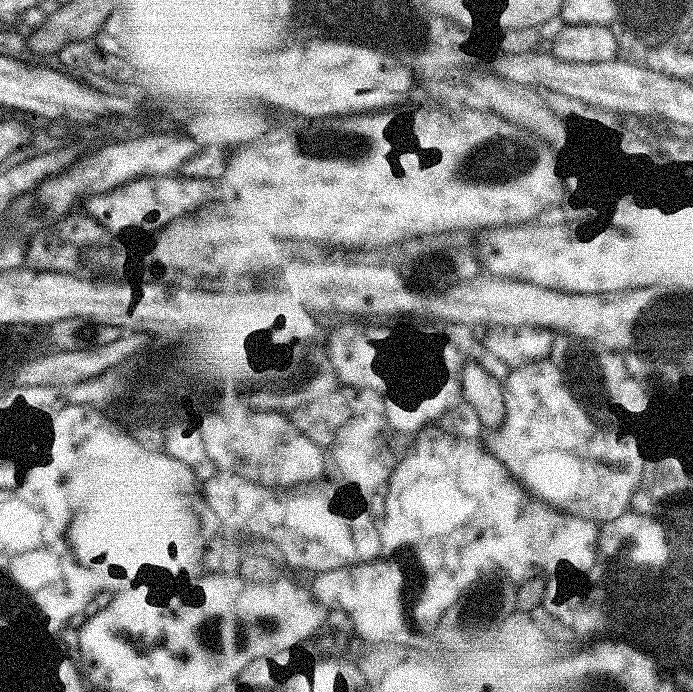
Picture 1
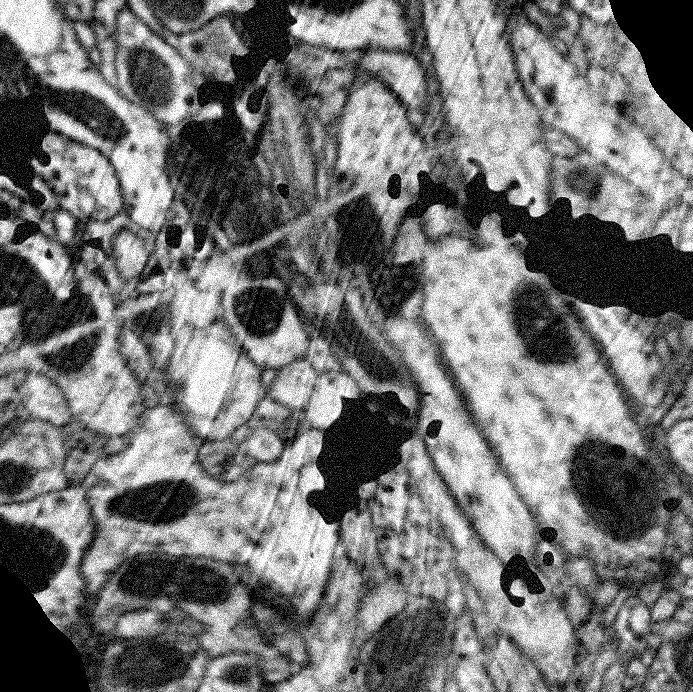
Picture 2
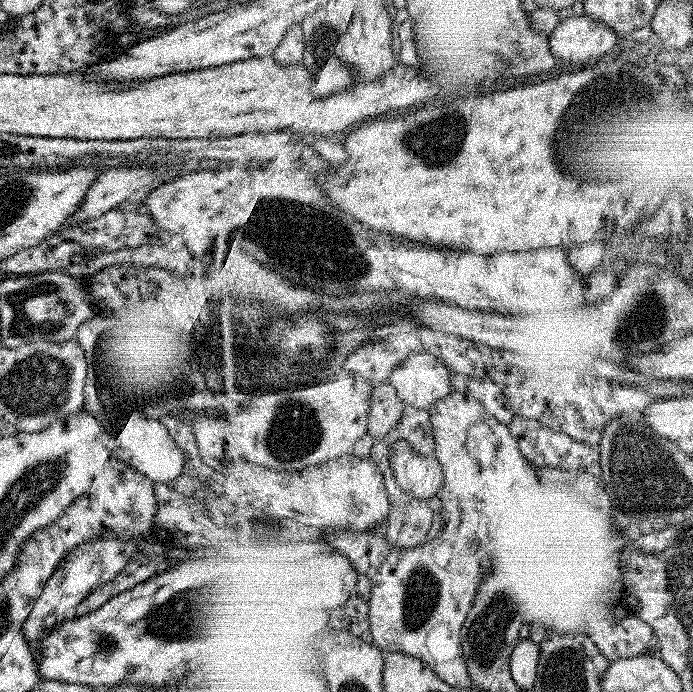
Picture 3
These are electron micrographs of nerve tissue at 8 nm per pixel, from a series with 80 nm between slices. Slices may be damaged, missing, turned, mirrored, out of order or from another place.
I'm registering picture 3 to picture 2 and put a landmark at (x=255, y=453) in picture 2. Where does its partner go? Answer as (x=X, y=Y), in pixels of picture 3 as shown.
(x=420, y=486)

